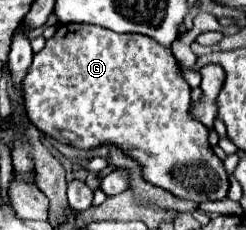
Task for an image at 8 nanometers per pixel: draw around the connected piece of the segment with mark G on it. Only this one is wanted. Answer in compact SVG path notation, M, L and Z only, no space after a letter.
M59 25L57 33L47 39L45 49L33 55L31 71L23 80L23 92L27 117L37 131L77 149L115 145L141 165L147 183L175 197L203 203L227 195L229 179L221 159L209 145L209 129L191 115L191 87L183 79L171 49L155 43L155 39L135 33L119 35L95 25Z

